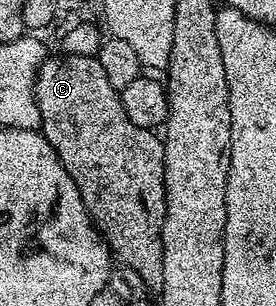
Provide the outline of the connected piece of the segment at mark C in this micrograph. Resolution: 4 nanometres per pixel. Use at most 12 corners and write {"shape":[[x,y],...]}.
{"shape":[[97,56],[42,61],[41,134],[117,263],[164,278],[163,137]]}

